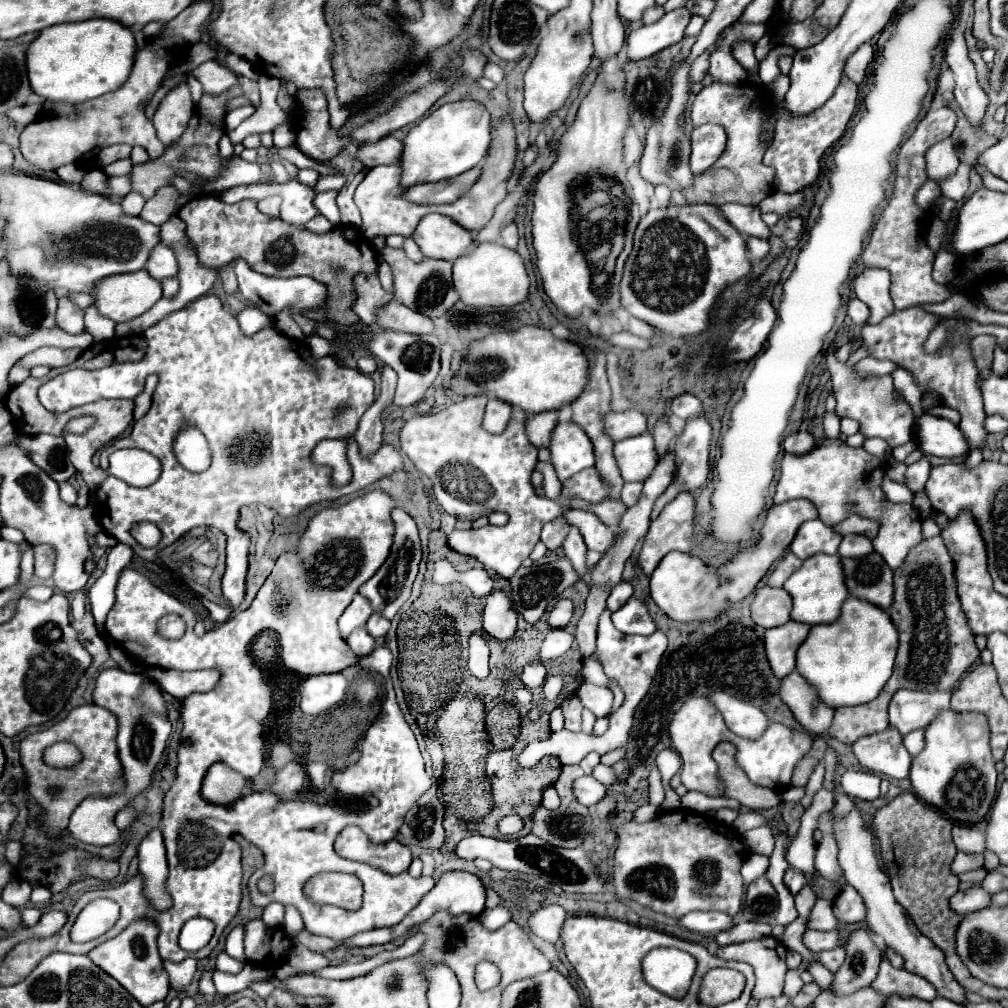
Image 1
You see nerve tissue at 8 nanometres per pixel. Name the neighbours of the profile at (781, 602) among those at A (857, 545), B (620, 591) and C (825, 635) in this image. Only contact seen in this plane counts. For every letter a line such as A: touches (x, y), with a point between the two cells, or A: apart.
A: apart
B: apart
C: apart

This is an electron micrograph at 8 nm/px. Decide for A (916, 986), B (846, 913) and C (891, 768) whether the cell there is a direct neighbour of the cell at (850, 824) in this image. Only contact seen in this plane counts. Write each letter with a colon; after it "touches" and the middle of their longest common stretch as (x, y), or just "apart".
A: touches (924, 978)
B: touches (861, 897)
C: apart

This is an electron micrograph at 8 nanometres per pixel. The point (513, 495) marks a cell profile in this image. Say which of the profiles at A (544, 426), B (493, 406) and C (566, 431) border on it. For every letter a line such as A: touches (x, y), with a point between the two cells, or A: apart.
A: touches (527, 434)
B: touches (483, 418)
C: touches (579, 472)

